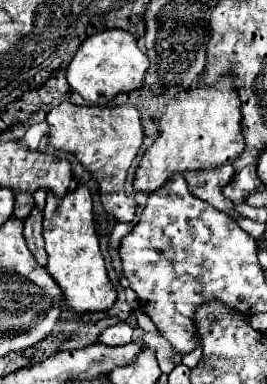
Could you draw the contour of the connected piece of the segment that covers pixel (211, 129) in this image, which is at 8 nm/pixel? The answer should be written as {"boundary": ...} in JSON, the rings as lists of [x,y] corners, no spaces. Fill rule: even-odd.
{"boundary":[[[227,75],[213,87],[197,85],[195,89],[181,93],[177,99],[169,101],[159,121],[159,131],[159,137],[145,151],[141,165],[137,167],[137,175],[133,181],[135,193],[157,193],[177,173],[231,165],[245,149],[245,137],[241,133],[239,95],[233,87],[233,79],[229,79]]]}

